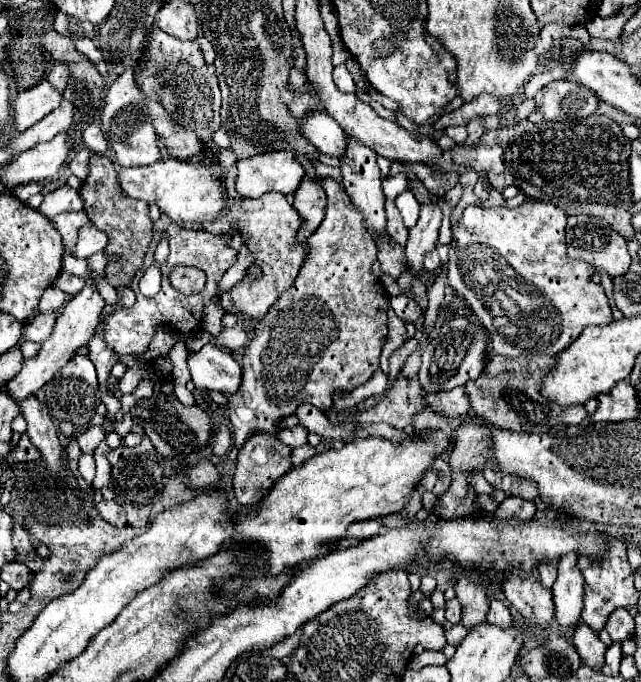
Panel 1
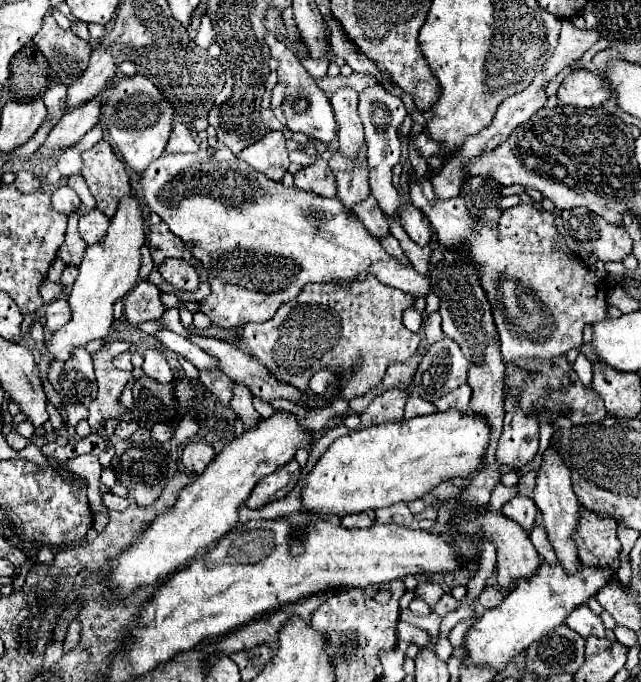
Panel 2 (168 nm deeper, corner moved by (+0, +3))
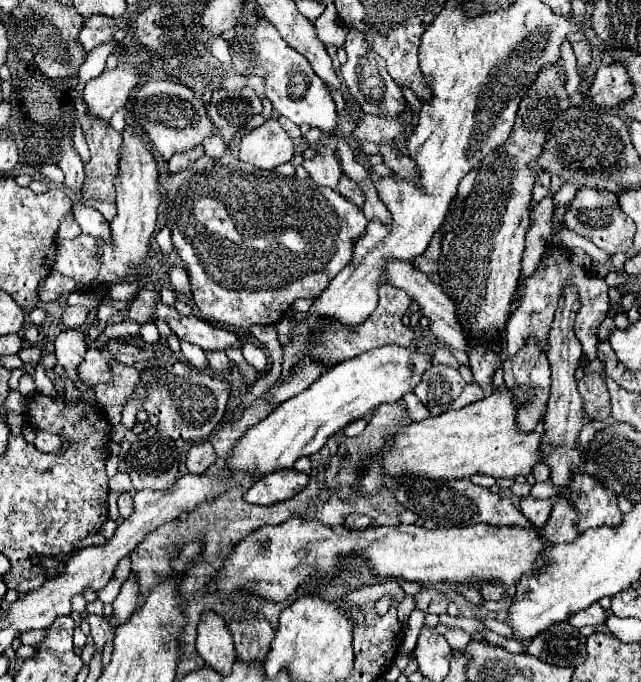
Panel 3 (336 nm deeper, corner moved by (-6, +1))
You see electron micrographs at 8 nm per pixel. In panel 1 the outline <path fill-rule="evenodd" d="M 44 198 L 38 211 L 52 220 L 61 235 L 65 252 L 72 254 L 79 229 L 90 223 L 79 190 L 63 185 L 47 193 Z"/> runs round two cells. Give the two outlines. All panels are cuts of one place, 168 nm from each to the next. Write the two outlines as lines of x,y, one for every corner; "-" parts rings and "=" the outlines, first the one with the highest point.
63,185
58,187
58,189
54,189
47,193
44,198
38,211
49,220
52,220
57,214
62,214
62,212
84,210
83,199
79,190
72,189
69,185
=
84,210
77,212
62,212
52,219
53,226
59,231
65,252
72,254
77,242
79,229
90,223

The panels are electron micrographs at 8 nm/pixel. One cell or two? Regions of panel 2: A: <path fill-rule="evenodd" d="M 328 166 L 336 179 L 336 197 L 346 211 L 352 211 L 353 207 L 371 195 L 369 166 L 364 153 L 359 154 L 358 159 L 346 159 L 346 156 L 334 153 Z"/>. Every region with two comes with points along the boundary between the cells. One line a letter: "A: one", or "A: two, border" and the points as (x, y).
A: one

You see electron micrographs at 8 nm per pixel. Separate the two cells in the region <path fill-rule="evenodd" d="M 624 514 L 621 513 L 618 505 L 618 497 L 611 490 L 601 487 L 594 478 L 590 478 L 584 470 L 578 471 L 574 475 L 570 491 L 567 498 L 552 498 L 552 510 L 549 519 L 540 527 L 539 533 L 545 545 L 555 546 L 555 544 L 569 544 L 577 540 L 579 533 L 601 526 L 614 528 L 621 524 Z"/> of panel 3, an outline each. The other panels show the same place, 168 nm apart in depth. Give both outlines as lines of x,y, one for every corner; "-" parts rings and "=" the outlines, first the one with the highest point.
584,470
578,471
574,475
570,491
567,492
568,501
572,503
572,507
576,512
576,521
573,523
576,533
582,533
589,529
595,529
601,526
609,526
614,528
621,524
624,514
621,513
618,505
618,497
611,490
601,487
594,478
590,478
=
560,497
552,498
552,510
549,519
540,527
539,533
545,545
569,544
577,540
579,533
573,523
576,521
576,512
572,503

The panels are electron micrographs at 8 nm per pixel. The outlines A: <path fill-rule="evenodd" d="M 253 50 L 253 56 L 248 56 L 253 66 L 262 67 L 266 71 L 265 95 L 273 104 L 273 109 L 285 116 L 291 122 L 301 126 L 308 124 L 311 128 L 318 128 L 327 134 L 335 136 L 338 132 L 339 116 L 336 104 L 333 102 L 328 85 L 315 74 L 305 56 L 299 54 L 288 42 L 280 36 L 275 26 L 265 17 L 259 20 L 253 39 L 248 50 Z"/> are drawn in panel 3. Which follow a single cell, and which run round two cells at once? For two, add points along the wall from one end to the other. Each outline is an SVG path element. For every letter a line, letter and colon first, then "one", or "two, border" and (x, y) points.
A: one

